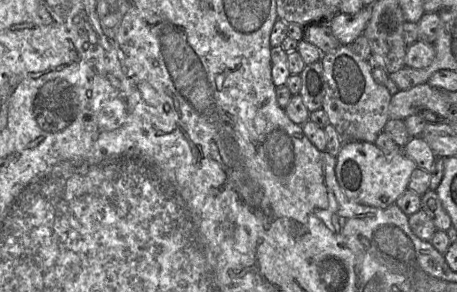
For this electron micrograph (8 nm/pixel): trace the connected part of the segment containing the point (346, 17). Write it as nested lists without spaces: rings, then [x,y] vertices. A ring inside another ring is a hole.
[[[364,6],[361,11],[355,14],[338,12],[328,24],[342,45],[350,45],[358,36],[363,34],[370,17],[371,6]]]

